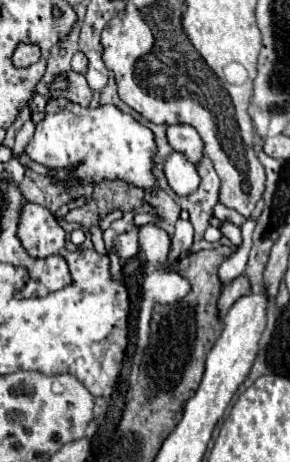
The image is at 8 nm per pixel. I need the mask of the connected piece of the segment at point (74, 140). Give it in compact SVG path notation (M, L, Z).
M52 98L46 106L46 116L44 120L40 120L36 124L36 132L34 138L30 140L30 144L26 146L26 154L48 166L48 168L56 168L56 166L74 166L74 176L94 184L100 180L114 180L120 178L124 182L130 182L134 186L140 188L152 188L156 184L154 176L152 176L152 154L156 152L154 146L154 134L142 126L140 122L136 122L130 114L120 112L116 106L98 106L98 108L82 108L78 104L72 104L66 98Z

